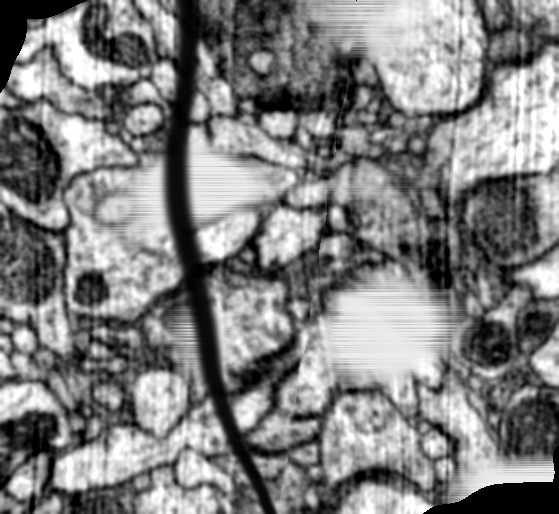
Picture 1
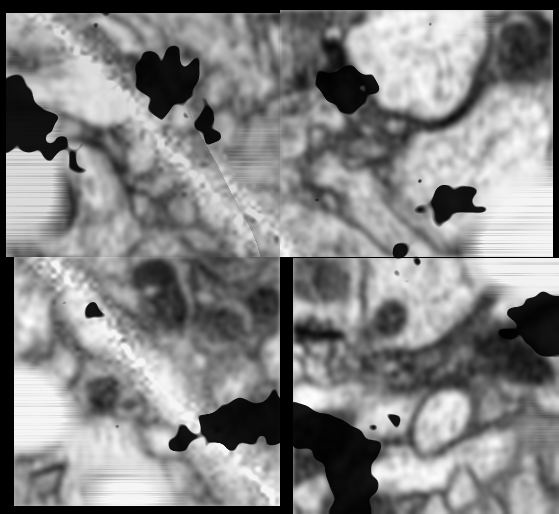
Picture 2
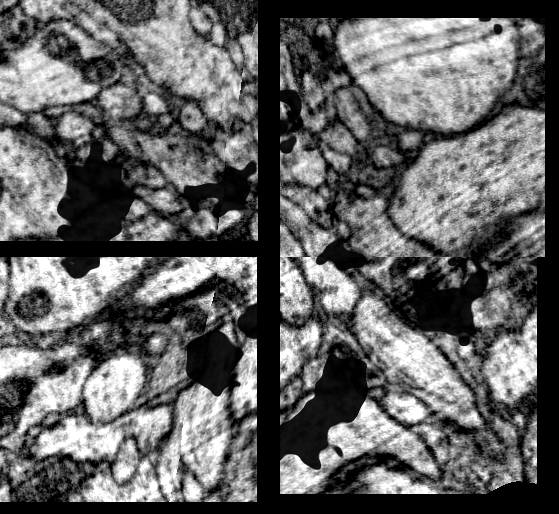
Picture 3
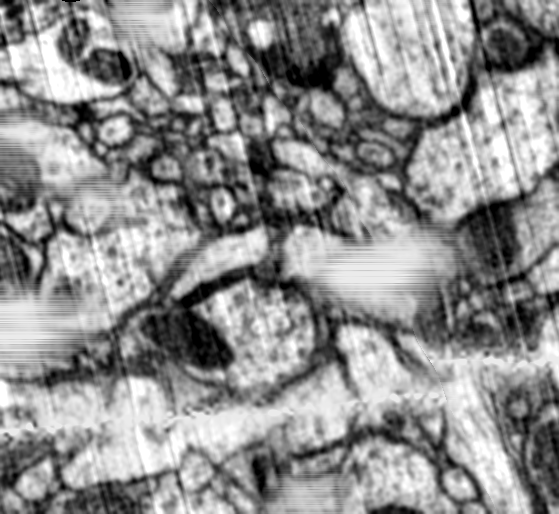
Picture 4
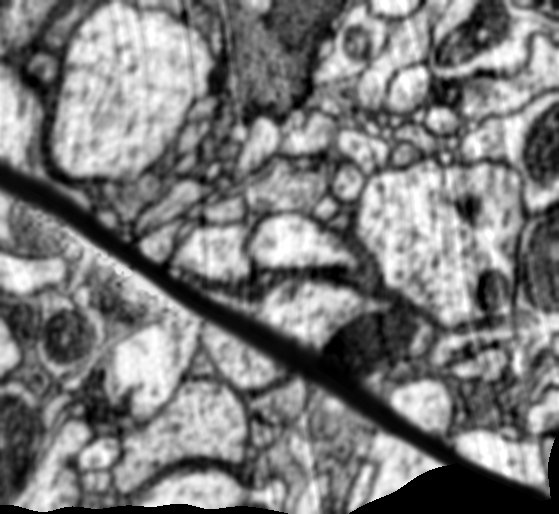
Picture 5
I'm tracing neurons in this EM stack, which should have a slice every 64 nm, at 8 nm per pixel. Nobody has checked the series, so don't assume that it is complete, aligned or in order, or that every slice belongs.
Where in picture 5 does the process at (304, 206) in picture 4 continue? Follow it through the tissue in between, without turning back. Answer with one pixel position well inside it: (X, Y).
(298, 183)

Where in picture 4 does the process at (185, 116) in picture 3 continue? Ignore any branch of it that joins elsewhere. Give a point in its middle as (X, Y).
(223, 117)

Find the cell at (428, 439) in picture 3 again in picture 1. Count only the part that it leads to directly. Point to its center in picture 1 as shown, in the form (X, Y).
(446, 469)

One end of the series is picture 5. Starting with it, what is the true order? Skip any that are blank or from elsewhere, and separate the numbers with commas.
5, 1, 4, 2, 3

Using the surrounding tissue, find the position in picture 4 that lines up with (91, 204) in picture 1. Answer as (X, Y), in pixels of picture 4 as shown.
(68, 210)

